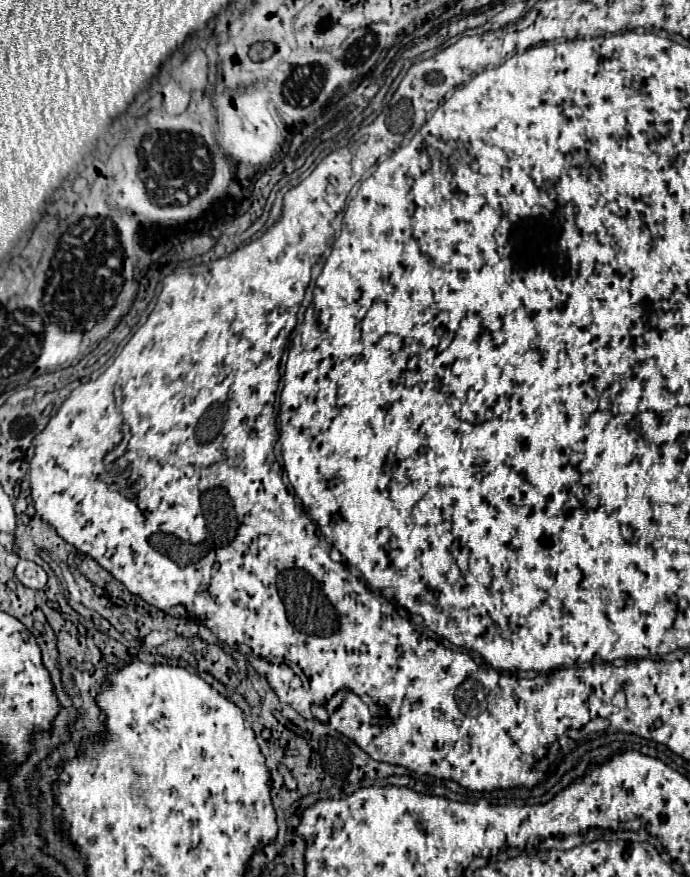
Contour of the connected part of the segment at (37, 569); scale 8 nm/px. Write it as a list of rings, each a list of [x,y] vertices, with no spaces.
[[[20,559],[20,563],[16,565],[14,573],[16,573],[18,581],[28,589],[36,591],[36,589],[42,589],[46,585],[46,571],[40,565],[32,563],[32,561]]]

